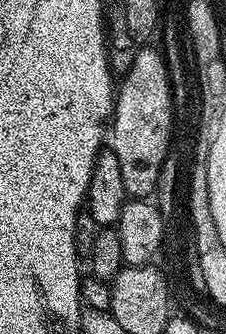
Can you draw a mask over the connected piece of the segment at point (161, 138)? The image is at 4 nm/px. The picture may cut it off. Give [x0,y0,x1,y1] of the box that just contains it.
[111,48,173,199]

